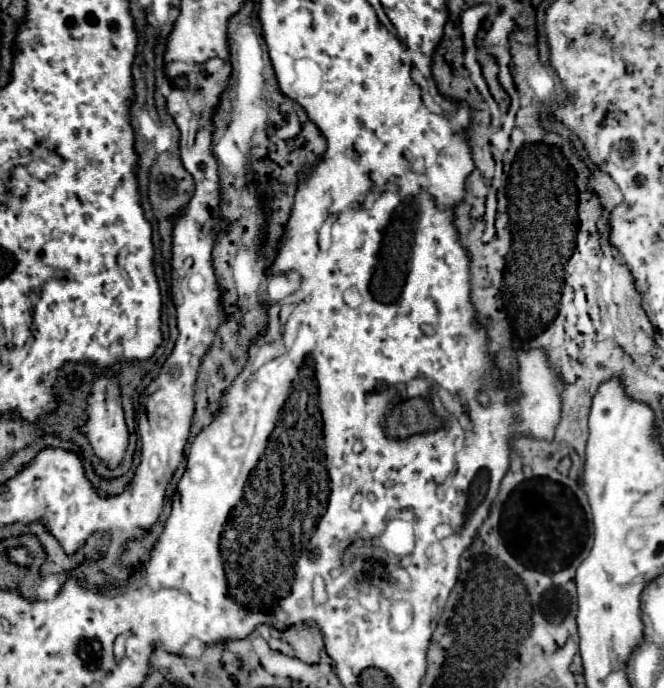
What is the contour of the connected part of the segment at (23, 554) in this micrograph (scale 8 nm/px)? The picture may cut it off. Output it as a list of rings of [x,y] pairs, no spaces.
[[[12,547],[12,549],[8,549],[8,559],[10,559],[10,563],[14,563],[18,567],[30,567],[32,561],[34,561],[24,547]]]

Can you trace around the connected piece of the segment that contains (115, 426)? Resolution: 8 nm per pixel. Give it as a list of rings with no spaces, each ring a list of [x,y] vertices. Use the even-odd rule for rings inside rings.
[[[100,377],[96,381],[92,397],[88,401],[88,425],[82,431],[90,439],[90,445],[94,447],[96,455],[102,457],[110,467],[114,467],[122,459],[126,445],[128,445],[128,429],[124,423],[124,413],[122,413],[120,401],[118,401],[118,387],[116,387],[116,383],[112,383],[112,379]]]

